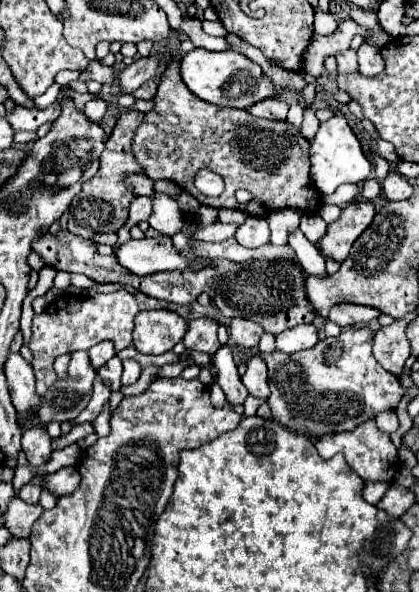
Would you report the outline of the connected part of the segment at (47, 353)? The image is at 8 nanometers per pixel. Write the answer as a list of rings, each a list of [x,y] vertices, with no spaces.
[[[120,289],[116,293],[98,293],[92,297],[76,295],[76,297],[62,297],[56,299],[42,311],[40,315],[34,315],[32,323],[32,341],[30,351],[34,353],[34,375],[36,375],[36,391],[38,395],[44,395],[56,381],[54,361],[56,357],[64,353],[74,353],[78,349],[90,349],[92,345],[110,339],[110,333],[114,331],[132,331],[134,329],[134,317],[138,313],[138,303],[134,295],[126,289]]]

